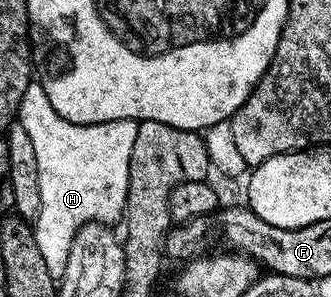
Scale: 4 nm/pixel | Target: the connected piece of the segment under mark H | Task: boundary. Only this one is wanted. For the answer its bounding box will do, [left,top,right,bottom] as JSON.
[19,82,138,279]

